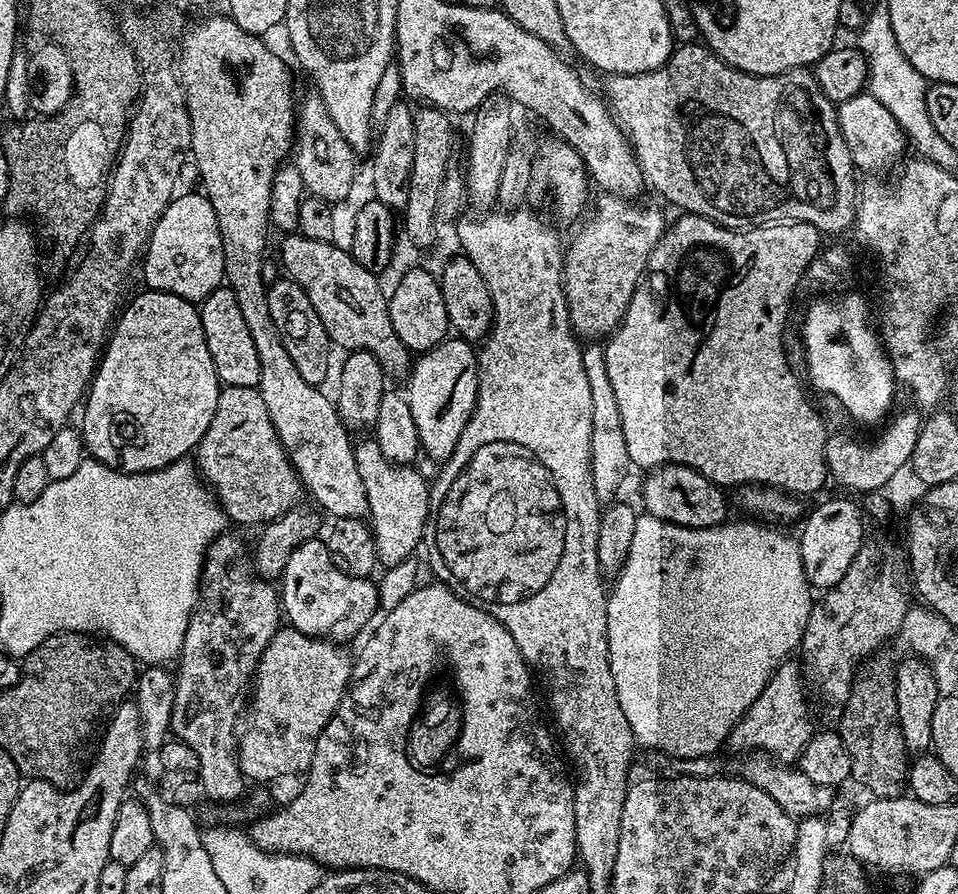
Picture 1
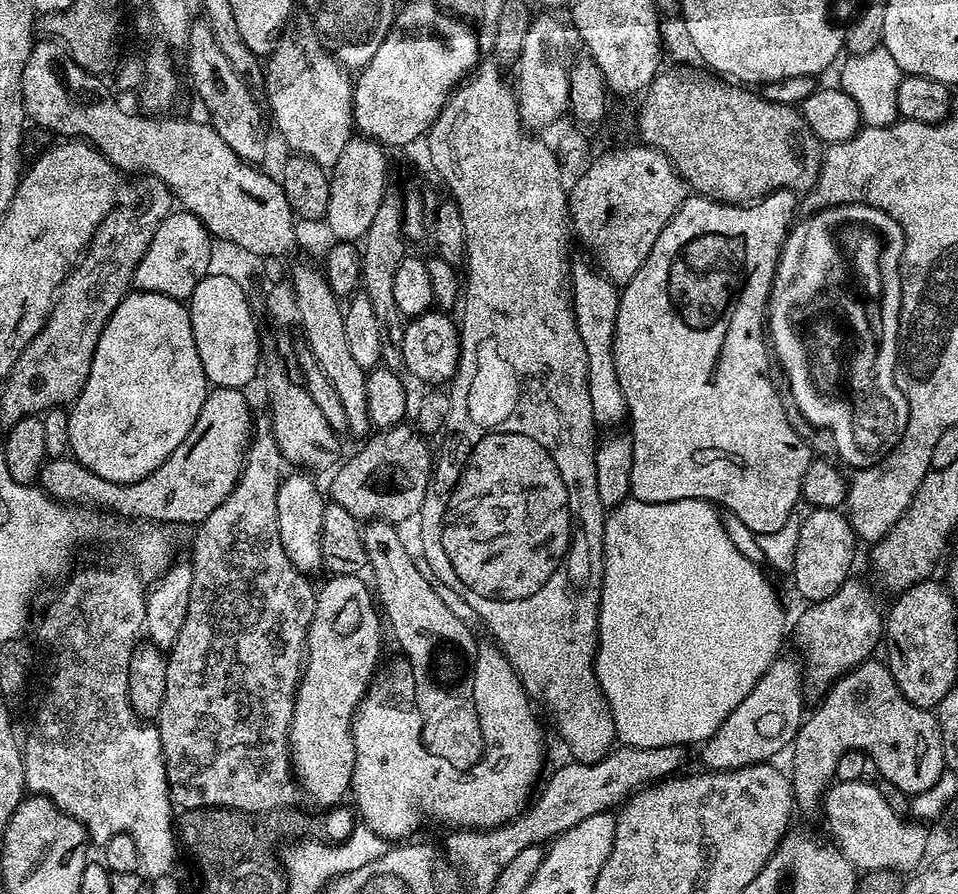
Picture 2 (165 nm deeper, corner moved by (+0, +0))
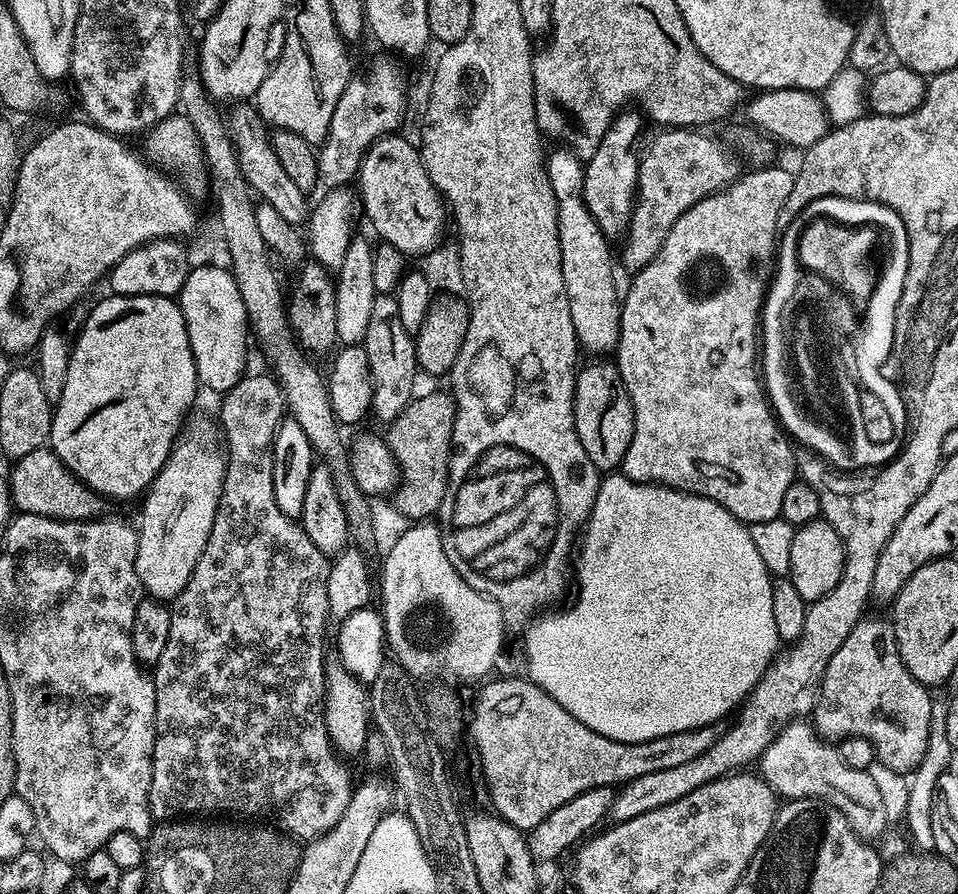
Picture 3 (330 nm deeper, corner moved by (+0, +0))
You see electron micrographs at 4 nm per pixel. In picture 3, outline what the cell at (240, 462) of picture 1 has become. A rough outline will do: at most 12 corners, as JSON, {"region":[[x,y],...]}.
{"region":[[45,446],[11,465],[17,513],[88,520],[105,501]]}

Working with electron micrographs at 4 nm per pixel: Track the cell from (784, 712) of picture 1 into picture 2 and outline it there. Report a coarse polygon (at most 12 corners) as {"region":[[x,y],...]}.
{"region":[[845,580],[796,620],[811,695],[869,659],[886,608]]}

